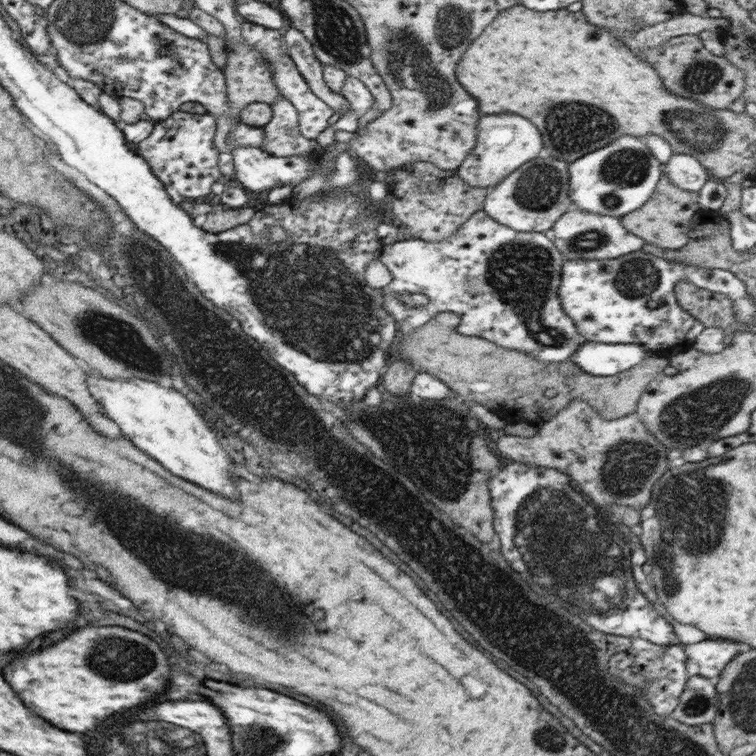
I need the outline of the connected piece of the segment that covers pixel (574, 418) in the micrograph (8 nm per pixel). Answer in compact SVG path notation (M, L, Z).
M574 399L567 403L556 416L542 424L534 436L503 435L498 438L496 444L497 450L500 450L504 457L512 458L519 463L555 469L570 476L578 485L578 489L590 497L600 509L609 509L614 504L637 510L648 506L656 482L669 470L668 453L671 451L644 427L638 413L606 419L582 399Z

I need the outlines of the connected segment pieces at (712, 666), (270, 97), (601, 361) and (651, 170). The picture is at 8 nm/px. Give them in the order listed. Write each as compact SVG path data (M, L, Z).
M708 638L696 644L679 645L686 655L686 661L693 661L700 666L698 675L713 680L719 677L732 658L736 658L740 652L750 650L750 646L742 642L716 638Z
M195 8L190 10L189 19L194 23L201 26L210 35L216 35L218 38L222 38L222 42L225 42L227 49L227 64L223 72L225 73L226 91L228 91L228 101L230 101L230 112L224 114L224 116L216 116L217 130L215 133L214 144L220 153L230 153L231 148L226 143L226 138L233 130L233 120L240 116L242 109L253 102L274 104L276 98L283 98L280 89L276 89L274 86L274 75L272 75L271 64L266 58L263 58L263 54L256 49L256 47L246 43L243 38L234 41L234 39L228 37L226 26L222 25L222 22L218 21L218 18L210 17L210 14L203 13L202 10Z
M587 341L570 356L582 371L595 377L612 376L661 353L640 344L604 344Z
M620 136L608 146L585 154L568 166L573 208L616 217L632 213L652 196L662 175L662 166L643 139Z

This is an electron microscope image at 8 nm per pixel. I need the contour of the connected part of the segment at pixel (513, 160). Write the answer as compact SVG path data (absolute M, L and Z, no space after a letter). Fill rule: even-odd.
M510 112L489 114L483 115L478 122L478 143L456 169L458 175L470 186L484 188L498 184L516 168L536 158L544 148L542 134L524 116L510 114Z

